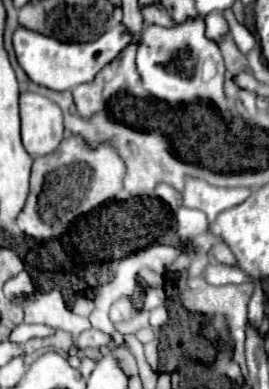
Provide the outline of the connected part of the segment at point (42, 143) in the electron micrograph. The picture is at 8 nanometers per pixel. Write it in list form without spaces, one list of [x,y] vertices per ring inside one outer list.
[[[34,92],[20,94],[20,118],[22,142],[32,158],[46,156],[58,148],[64,126],[62,110],[52,100]]]

